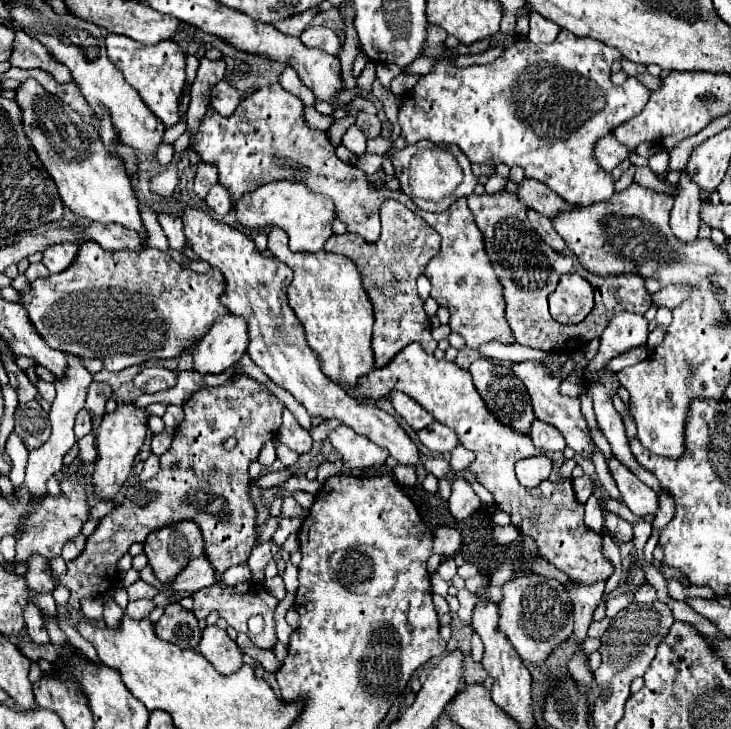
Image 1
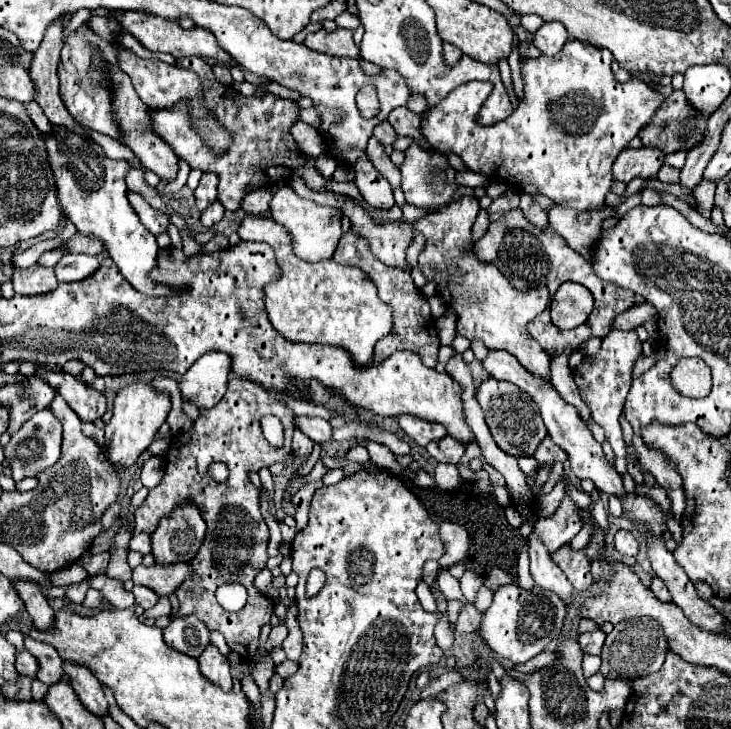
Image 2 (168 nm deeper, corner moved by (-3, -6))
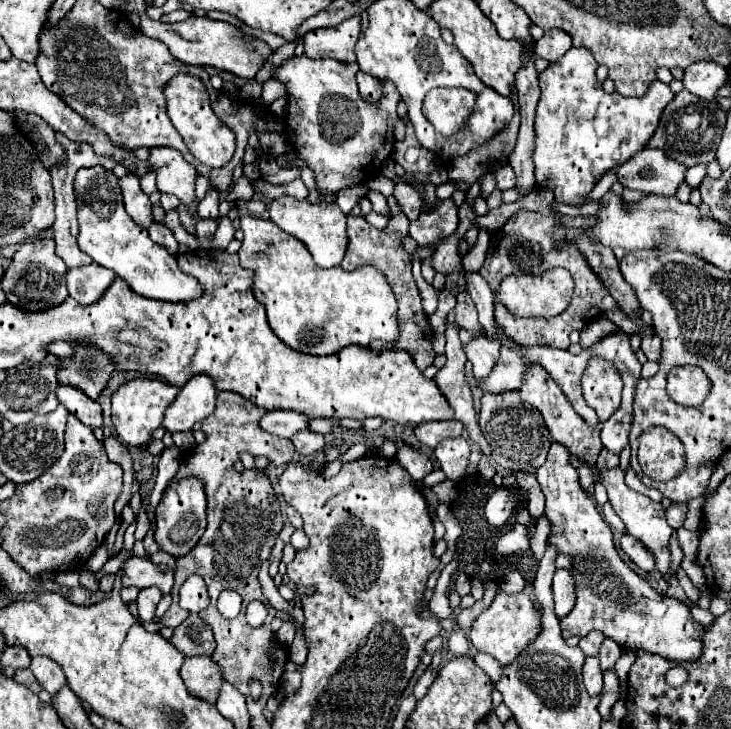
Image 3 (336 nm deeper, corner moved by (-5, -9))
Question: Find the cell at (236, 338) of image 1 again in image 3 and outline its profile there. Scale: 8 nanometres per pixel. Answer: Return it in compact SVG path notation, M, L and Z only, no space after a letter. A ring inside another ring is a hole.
M199 374L193 376L177 394L175 402L167 408L163 416L163 426L167 432L189 430L195 422L205 420L215 410L217 390L211 378Z

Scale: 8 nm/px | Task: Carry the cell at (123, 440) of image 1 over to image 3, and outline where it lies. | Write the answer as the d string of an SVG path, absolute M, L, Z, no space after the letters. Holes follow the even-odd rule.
M135 378L123 384L115 394L113 394L113 428L117 436L127 444L127 446L143 446L151 432L157 430L163 422L163 414L167 406L175 400L179 388L171 386L169 382L161 380L151 380L151 378Z

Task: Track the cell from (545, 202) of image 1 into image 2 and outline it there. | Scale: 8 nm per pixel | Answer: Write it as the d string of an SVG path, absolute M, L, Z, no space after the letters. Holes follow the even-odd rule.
M553 205L549 215L549 225L569 243L571 249L589 259L591 249L601 233L601 223L613 219L617 207L605 207L601 211L575 211L561 205Z

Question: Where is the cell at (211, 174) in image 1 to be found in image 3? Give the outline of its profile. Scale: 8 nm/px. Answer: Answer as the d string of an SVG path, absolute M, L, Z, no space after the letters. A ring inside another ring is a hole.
M217 190L207 192L207 196L197 206L197 214L199 214L199 218L219 220L219 192Z

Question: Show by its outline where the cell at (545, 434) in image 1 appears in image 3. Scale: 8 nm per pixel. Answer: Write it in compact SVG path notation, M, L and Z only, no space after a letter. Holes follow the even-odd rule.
M553 442L545 464L539 466L535 474L545 494L545 516L551 522L547 544L555 546L559 554L573 558L571 574L575 580L577 602L561 620L563 638L601 630L623 648L643 648L675 662L699 658L703 650L703 626L691 618L685 602L659 594L619 558L611 528L601 518L595 502L579 486L577 470L569 460L569 450L559 446L559 442Z

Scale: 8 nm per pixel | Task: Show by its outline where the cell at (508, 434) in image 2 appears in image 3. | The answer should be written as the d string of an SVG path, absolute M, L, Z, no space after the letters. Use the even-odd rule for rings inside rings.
M519 392L483 394L479 410L479 428L491 446L493 460L507 470L535 472L547 458L547 450L551 446L549 430L545 428L543 418L539 418L539 412L521 400Z

